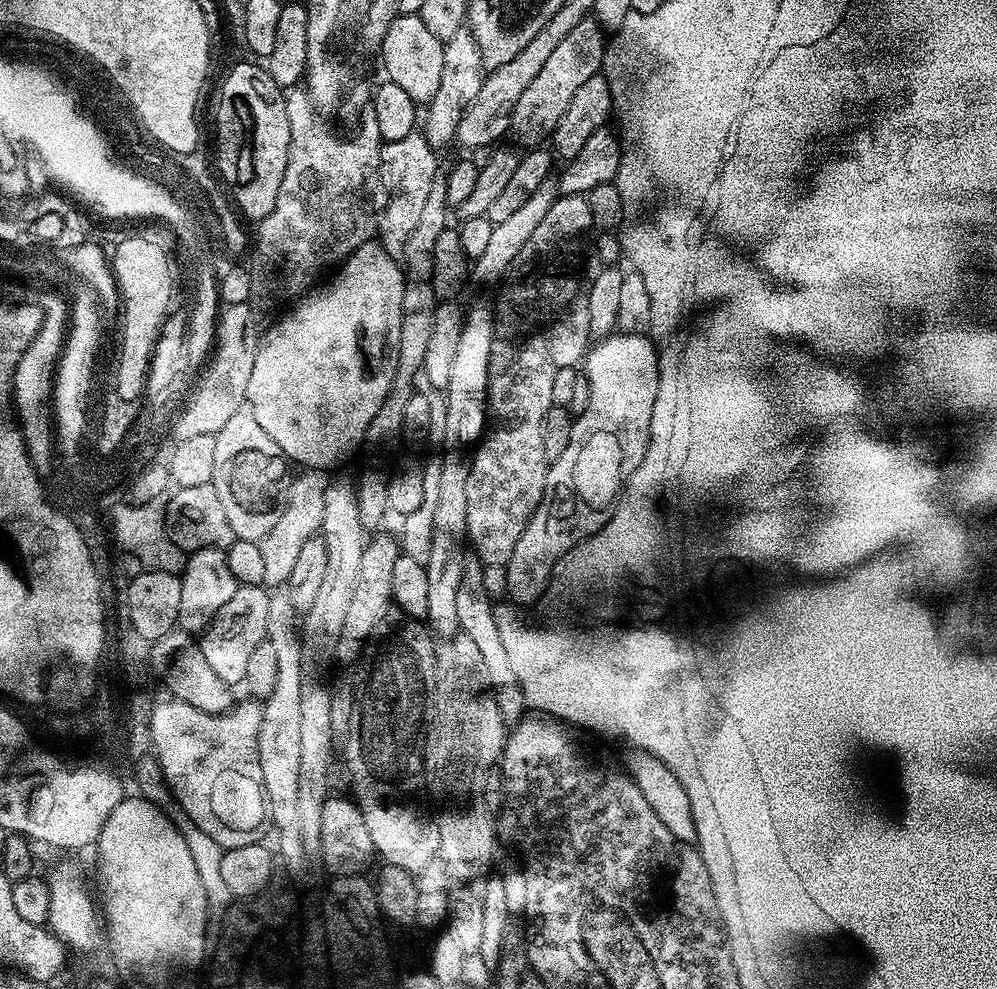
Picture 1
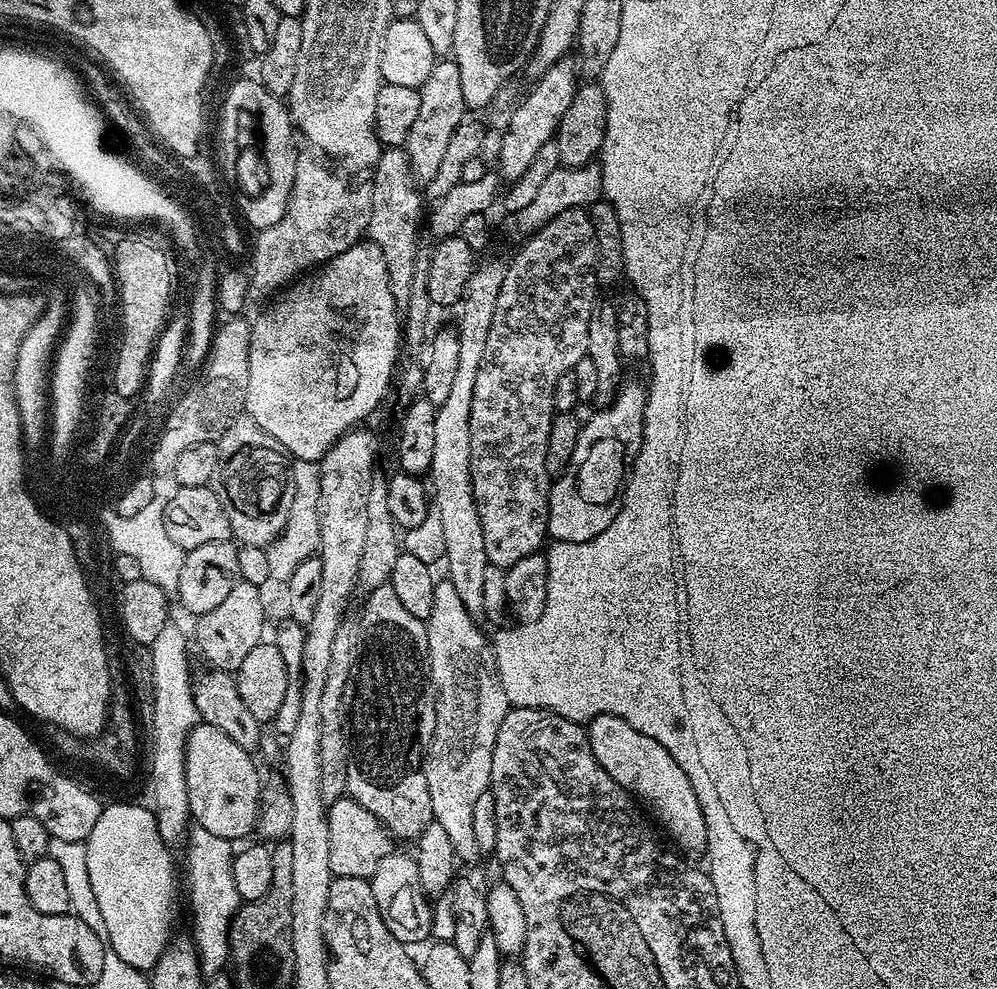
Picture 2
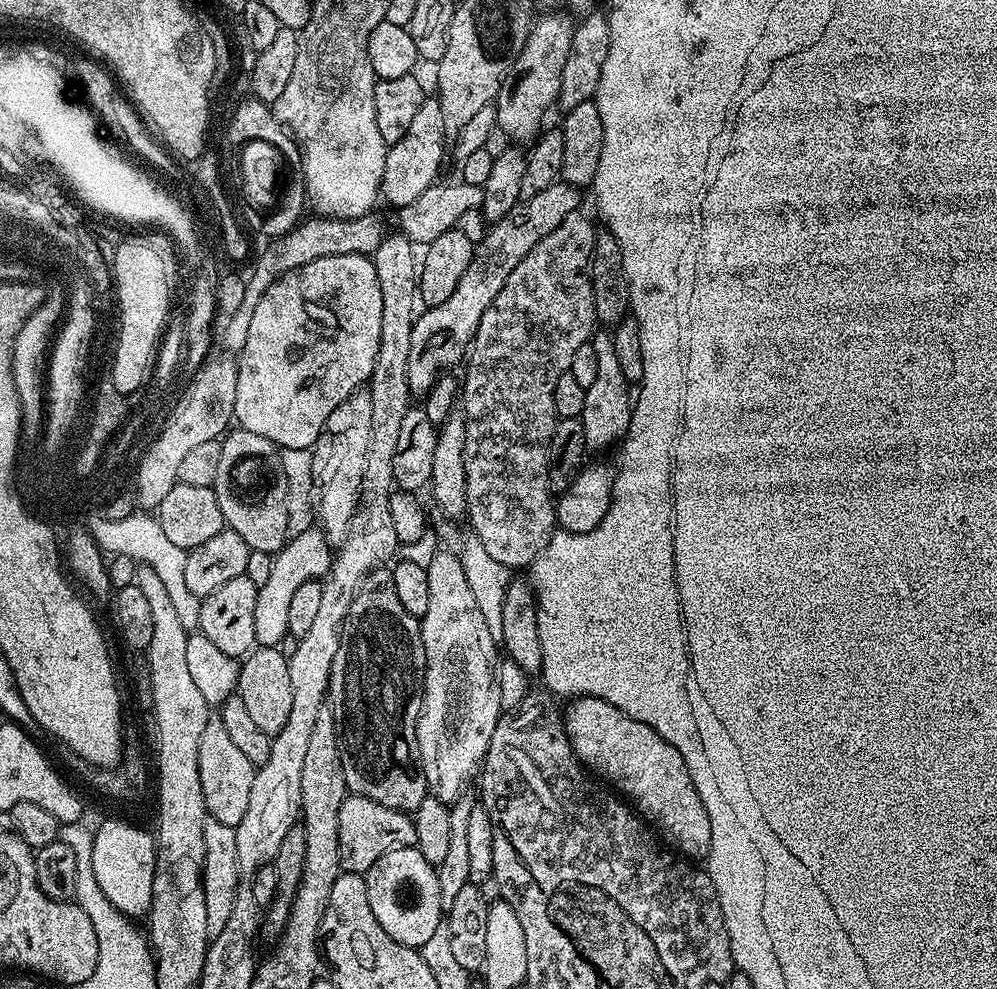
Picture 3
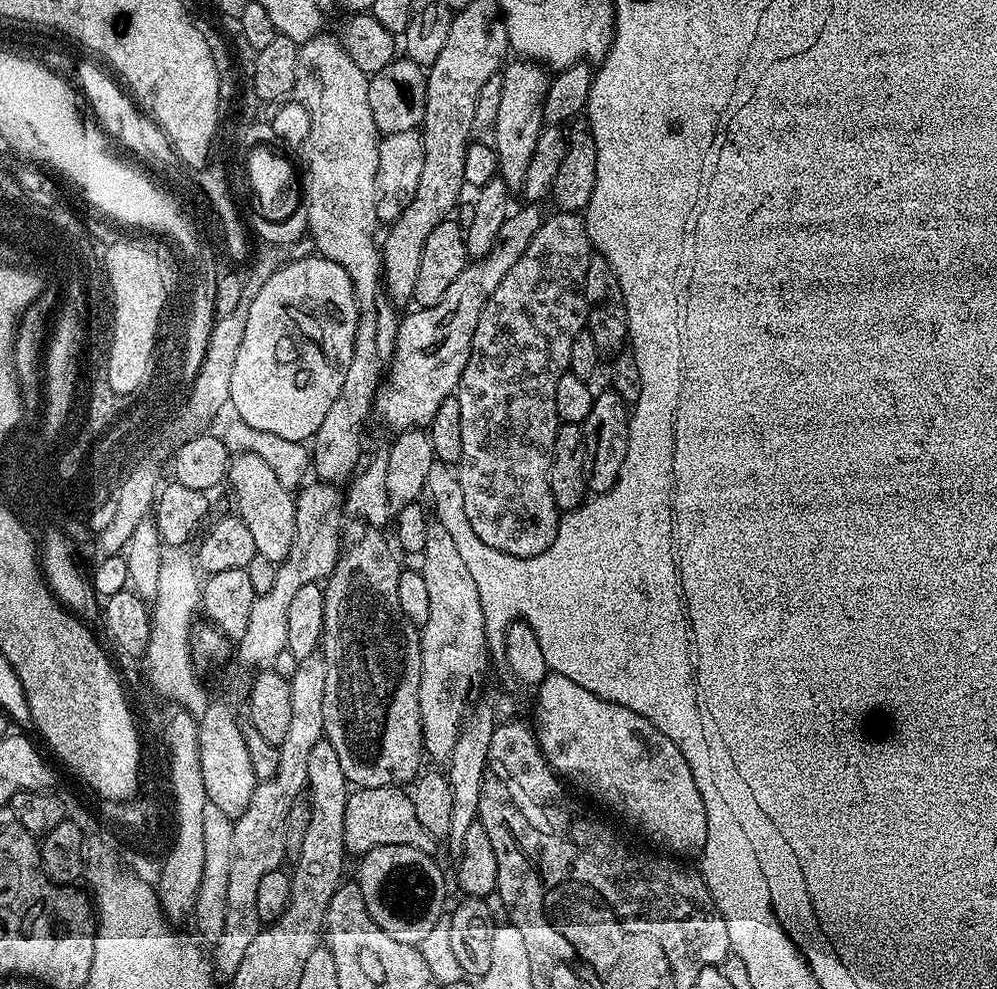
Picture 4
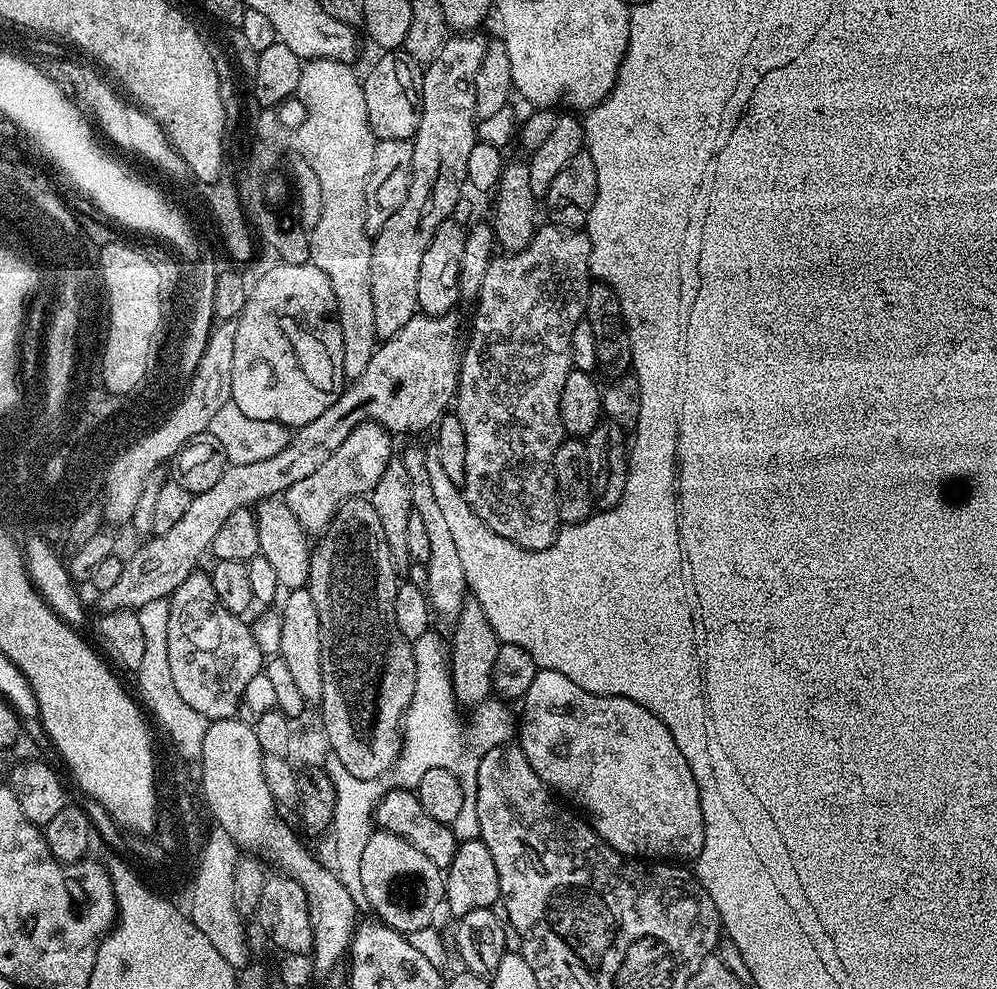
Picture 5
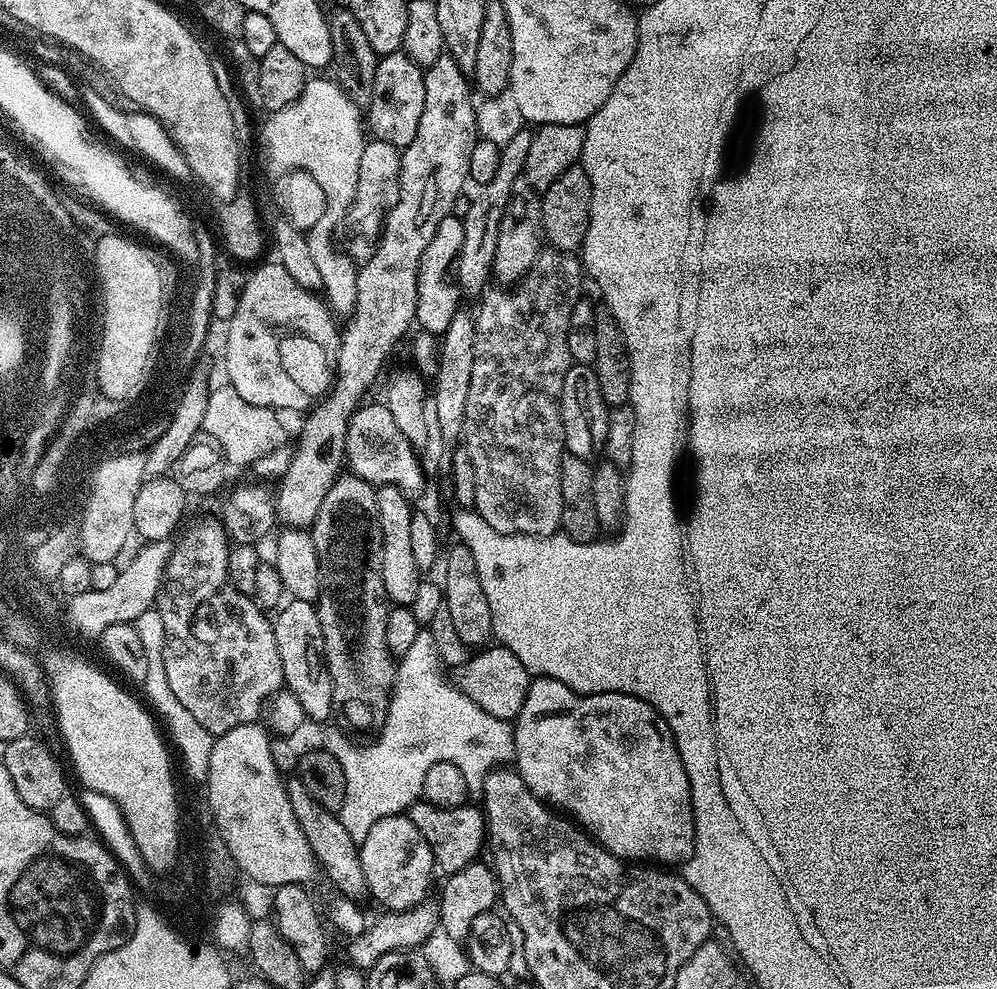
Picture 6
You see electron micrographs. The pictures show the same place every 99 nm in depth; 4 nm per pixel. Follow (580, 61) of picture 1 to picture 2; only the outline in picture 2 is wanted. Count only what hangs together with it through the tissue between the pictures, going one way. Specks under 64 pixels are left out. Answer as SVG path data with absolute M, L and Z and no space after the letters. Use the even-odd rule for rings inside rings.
M565 58L554 62L542 75L535 77L532 89L520 100L520 105L508 116L508 125L500 136L500 153L496 156L495 167L501 181L511 182L522 178L522 173L530 167L534 154L541 146L546 146L556 135L556 127L562 122L562 114L574 102L578 87L578 69L575 59Z

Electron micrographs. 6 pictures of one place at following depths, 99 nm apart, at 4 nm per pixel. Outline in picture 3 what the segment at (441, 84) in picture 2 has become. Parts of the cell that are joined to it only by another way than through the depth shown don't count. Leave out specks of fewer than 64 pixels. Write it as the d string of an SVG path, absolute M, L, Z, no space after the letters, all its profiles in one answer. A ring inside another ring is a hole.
M425 98L422 106L418 106L418 115L410 122L410 130L406 130L406 134L402 134L398 142L390 145L386 154L380 192L383 199L385 196L393 204L393 209L399 210L402 206L414 202L414 198L418 198L422 190L437 183L439 176L436 175L444 164L444 140L446 141L446 133L440 101L436 98Z

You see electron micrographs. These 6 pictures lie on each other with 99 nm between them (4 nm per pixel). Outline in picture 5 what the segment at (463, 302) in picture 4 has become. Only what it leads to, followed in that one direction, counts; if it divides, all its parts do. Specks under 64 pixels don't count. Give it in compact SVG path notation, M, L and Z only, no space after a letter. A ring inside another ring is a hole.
M417 314L398 330L398 334L387 337L377 347L376 353L370 358L366 365L366 370L351 381L340 393L340 397L330 406L330 410L322 410L314 422L304 424L301 428L295 429L294 435L289 439L286 450L280 450L274 454L274 458L264 458L262 462L246 462L245 464L229 464L228 469L210 486L210 490L202 490L195 493L186 509L186 514L166 530L166 534L155 534L148 540L132 557L124 560L124 569L118 578L118 583L110 586L110 590L99 593L101 609L104 612L113 612L130 608L138 610L146 606L146 602L155 600L168 600L186 578L197 571L200 559L209 555L215 536L218 530L234 514L234 510L252 508L262 500L271 500L279 497L294 482L302 482L302 478L307 478L309 474L314 474L314 470L320 469L326 463L330 454L350 438L350 432L364 424L368 420L373 420L375 424L381 424L393 434L399 432L424 432L435 429L440 423L440 417L449 411L450 405L456 399L456 386L460 382L460 358L462 355L462 340L460 344L460 320L456 314L447 316L425 316Z

